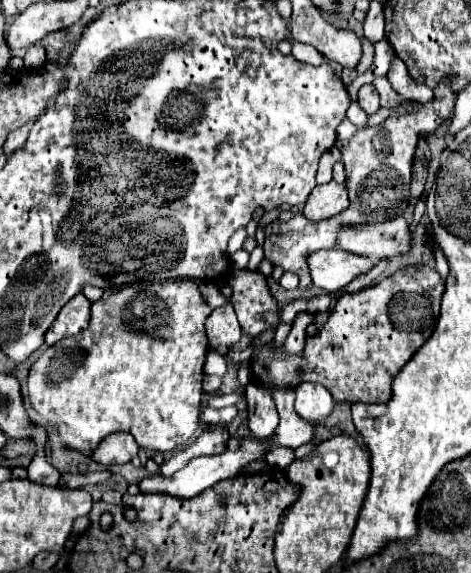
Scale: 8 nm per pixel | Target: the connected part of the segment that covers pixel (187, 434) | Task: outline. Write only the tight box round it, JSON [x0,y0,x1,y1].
[28,280,212,456]

